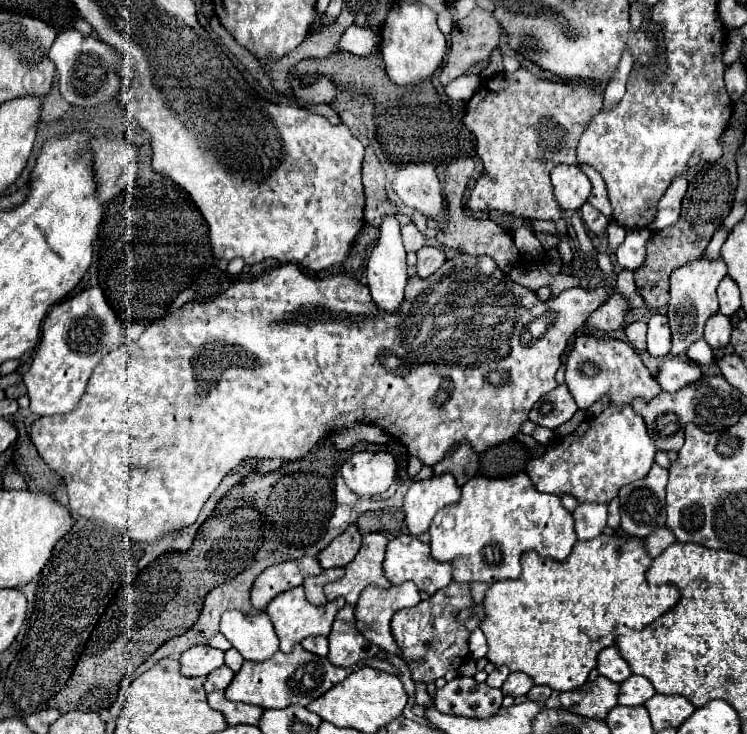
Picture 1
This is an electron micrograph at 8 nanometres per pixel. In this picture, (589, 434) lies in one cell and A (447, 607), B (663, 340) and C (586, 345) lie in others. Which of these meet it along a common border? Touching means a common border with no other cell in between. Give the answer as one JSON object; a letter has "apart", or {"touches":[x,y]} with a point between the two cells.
{"A":"apart","B":"apart","C":{"touches":[619,406]}}

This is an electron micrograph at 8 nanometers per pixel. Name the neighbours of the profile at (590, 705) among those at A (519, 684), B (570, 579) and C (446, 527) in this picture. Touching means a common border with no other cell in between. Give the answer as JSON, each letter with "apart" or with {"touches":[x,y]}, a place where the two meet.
{"A":"apart","B":{"touches":[573,689]},"C":"apart"}

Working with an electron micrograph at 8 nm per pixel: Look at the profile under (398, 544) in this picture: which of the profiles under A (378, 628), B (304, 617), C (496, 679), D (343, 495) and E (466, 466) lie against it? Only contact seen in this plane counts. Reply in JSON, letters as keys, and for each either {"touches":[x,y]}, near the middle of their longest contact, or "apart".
{"A":{"touches":[406,581]},"B":"apart","C":"apart","D":"apart","E":"apart"}

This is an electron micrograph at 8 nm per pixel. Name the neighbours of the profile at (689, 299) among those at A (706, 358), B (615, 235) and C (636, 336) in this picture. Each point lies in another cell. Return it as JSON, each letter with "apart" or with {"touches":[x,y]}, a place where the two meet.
{"A":{"touches":[690,345]},"B":"apart","C":"apart"}

